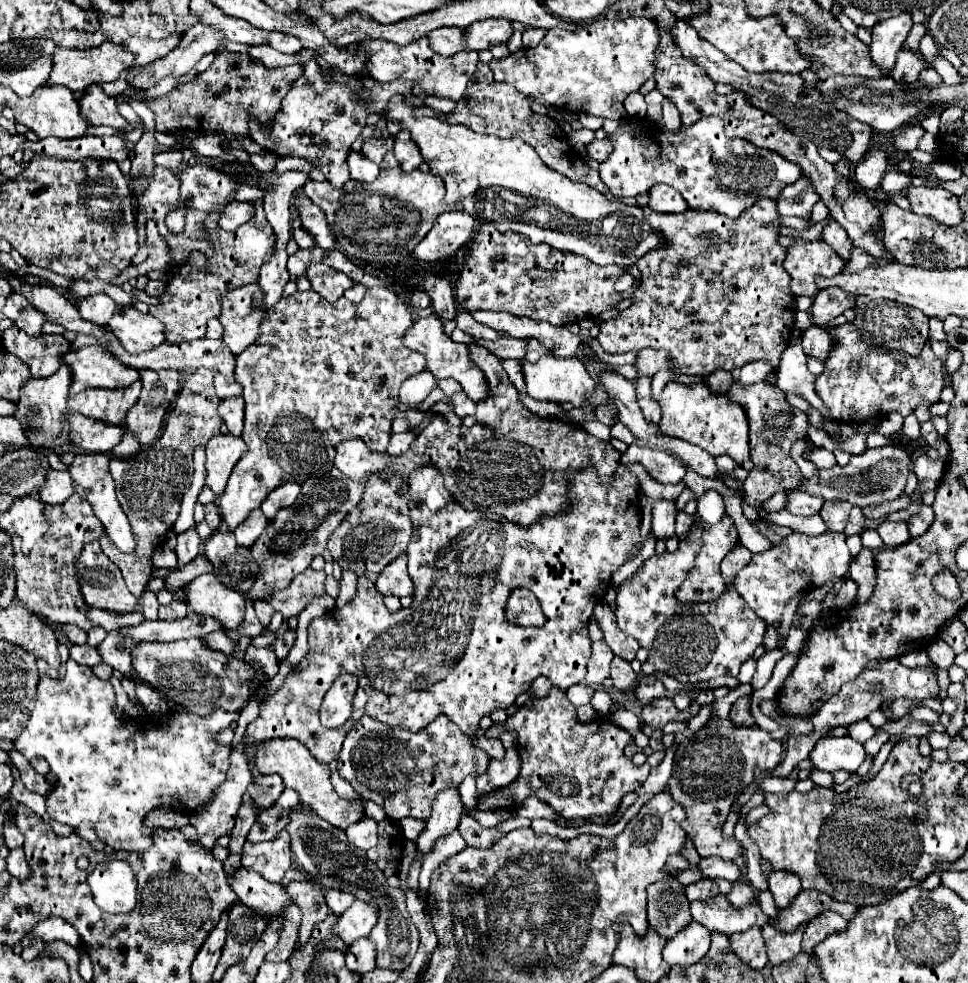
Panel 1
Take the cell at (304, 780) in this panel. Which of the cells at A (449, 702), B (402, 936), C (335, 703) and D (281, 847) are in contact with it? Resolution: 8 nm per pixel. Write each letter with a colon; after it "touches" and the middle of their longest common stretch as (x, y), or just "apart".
A: touches (305, 746)
B: touches (326, 820)
C: apart
D: apart

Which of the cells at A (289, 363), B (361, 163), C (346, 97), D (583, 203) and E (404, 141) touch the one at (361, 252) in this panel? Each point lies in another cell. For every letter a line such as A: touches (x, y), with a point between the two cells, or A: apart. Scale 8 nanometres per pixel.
A: touches (395, 293)
B: touches (365, 181)
C: touches (336, 187)
D: touches (445, 188)
E: touches (407, 172)

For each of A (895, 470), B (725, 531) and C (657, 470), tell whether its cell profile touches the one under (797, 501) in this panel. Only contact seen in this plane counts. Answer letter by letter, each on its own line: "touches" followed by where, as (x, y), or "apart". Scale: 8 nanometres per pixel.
A: touches (810, 493)
B: apart
C: apart

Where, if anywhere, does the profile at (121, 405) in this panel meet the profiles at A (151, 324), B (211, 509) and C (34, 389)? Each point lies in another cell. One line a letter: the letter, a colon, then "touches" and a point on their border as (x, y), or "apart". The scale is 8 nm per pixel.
A: apart
B: apart
C: touches (66, 404)

